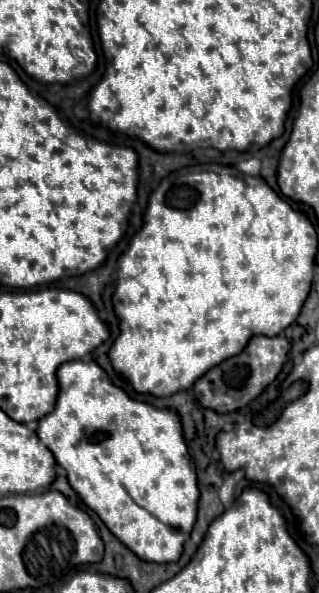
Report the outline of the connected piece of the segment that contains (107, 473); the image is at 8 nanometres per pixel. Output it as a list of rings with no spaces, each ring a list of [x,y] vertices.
[[[66,361],[60,369],[58,369],[58,383],[60,383],[60,393],[58,393],[58,401],[56,401],[56,409],[52,413],[48,413],[46,417],[40,419],[38,425],[38,435],[42,439],[42,443],[54,453],[56,463],[62,465],[68,471],[68,481],[72,485],[72,489],[82,497],[82,501],[100,515],[100,519],[108,525],[108,529],[126,545],[130,547],[140,559],[144,561],[154,561],[154,563],[170,563],[170,561],[178,561],[184,549],[186,539],[190,537],[190,531],[196,523],[196,513],[198,513],[198,499],[200,499],[200,489],[198,489],[198,481],[196,481],[196,469],[192,465],[186,441],[184,441],[184,431],[182,431],[182,421],[180,415],[174,409],[158,409],[154,405],[148,405],[144,401],[136,401],[128,395],[128,391],[124,391],[122,387],[116,387],[108,373],[94,361]]]

